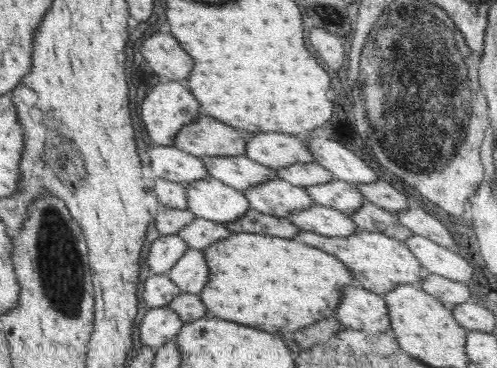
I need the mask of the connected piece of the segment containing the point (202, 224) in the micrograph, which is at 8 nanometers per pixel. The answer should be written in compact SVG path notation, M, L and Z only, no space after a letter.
M200 217L192 219L177 232L190 248L199 251L204 250L209 244L228 238L231 234L224 224Z

